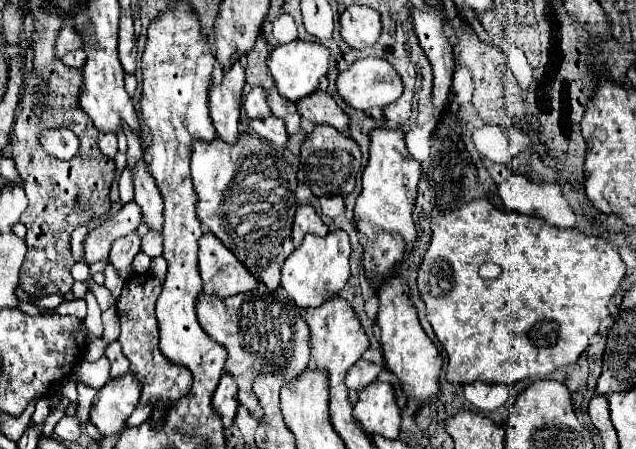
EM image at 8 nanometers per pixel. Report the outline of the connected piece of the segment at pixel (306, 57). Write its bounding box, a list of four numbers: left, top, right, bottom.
[267,40,329,102]

